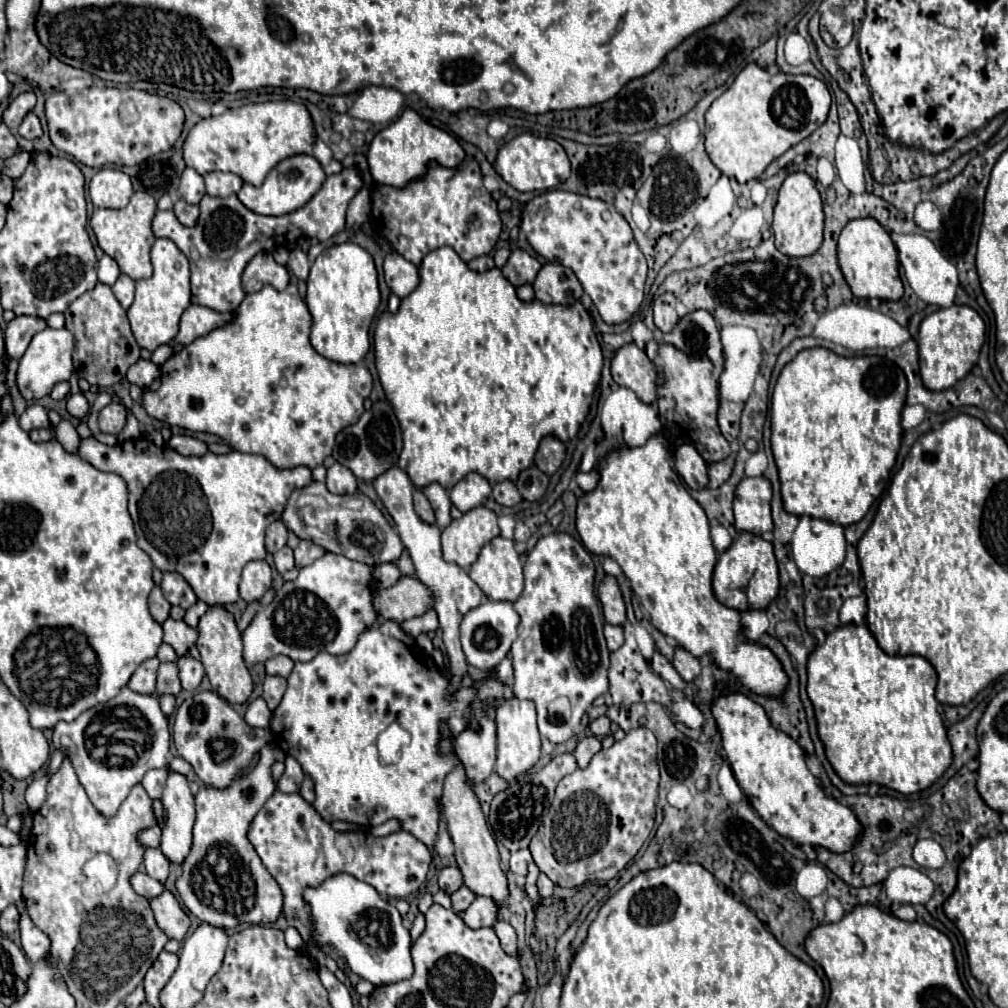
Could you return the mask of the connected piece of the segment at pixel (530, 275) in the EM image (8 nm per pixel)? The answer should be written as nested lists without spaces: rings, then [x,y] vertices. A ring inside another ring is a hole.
[[[513,249],[501,271],[515,287],[519,287],[523,283],[533,283],[539,269],[541,263],[533,255],[529,255],[523,249]]]

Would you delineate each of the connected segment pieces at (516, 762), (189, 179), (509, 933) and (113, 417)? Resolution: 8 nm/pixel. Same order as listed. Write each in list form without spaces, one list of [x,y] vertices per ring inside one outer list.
[[[511,697],[503,701],[497,707],[495,713],[495,725],[497,725],[497,763],[495,763],[495,773],[507,781],[515,779],[517,775],[529,771],[541,753],[541,741],[539,741],[539,731],[535,723],[535,707],[529,701],[521,701],[517,697]]]
[[[185,169],[183,175],[181,175],[181,183],[179,183],[179,195],[185,203],[189,205],[199,205],[199,201],[203,199],[205,195],[205,183],[203,183],[203,177],[193,171],[193,169]]]
[[[497,921],[497,923],[495,923],[495,933],[497,933],[499,941],[501,941],[503,951],[505,951],[507,955],[519,959],[519,957],[521,957],[521,949],[519,949],[519,945],[517,945],[517,933],[515,933],[515,929],[513,929],[507,921]]]
[[[111,403],[105,409],[101,409],[101,413],[99,413],[99,429],[103,433],[117,435],[117,433],[121,433],[121,429],[125,425],[125,417],[127,417],[125,405]]]

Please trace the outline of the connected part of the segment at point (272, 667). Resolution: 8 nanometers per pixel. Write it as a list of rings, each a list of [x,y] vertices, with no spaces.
[[[275,655],[265,663],[267,675],[281,675],[281,677],[289,677],[289,673],[293,671],[293,661],[287,655]]]

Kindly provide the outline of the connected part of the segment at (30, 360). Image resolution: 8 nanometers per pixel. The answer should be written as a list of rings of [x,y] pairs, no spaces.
[[[65,327],[63,329],[43,329],[39,331],[25,355],[19,359],[19,369],[17,369],[17,387],[21,391],[21,395],[27,399],[27,401],[33,401],[33,399],[41,399],[45,395],[51,393],[53,385],[59,383],[59,381],[67,381],[73,373],[73,363],[71,363],[71,353],[73,353],[73,335],[71,331],[67,331]]]

